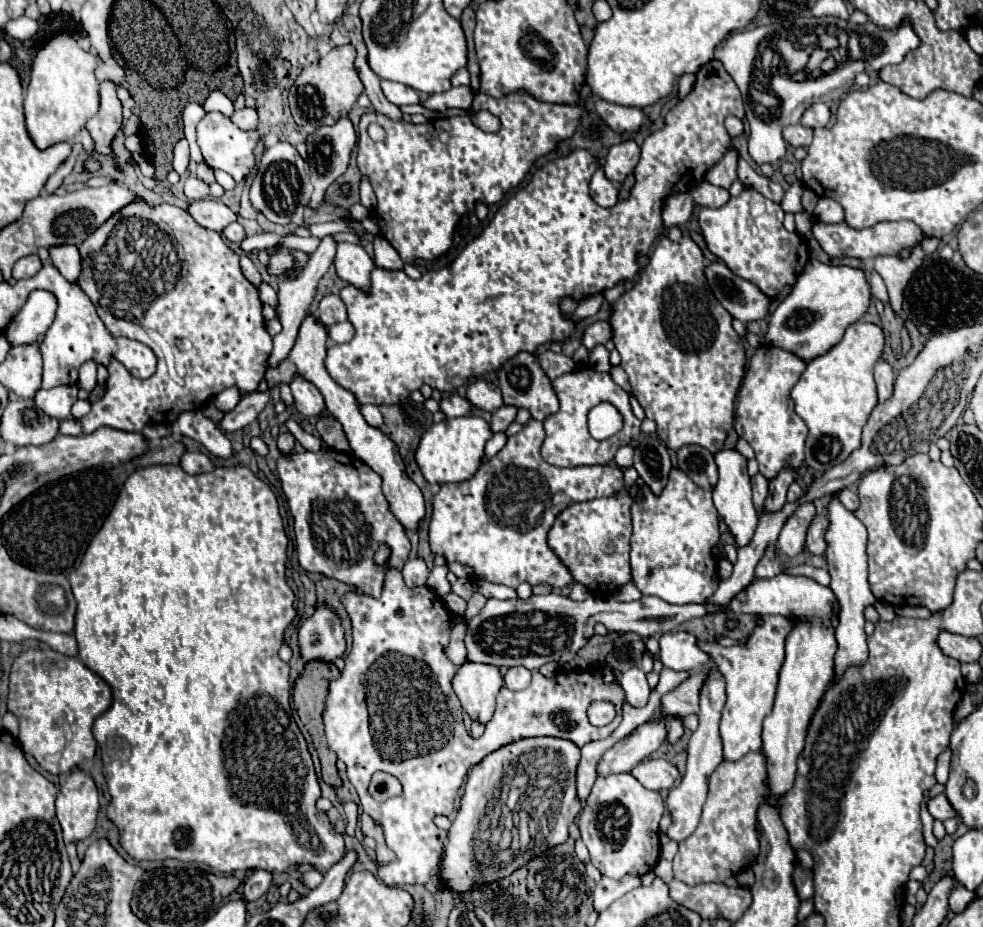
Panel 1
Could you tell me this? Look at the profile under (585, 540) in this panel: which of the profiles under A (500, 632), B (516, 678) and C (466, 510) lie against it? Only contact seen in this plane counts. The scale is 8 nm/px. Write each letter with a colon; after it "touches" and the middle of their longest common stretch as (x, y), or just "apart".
A: touches (600, 597)
B: apart
C: touches (564, 509)

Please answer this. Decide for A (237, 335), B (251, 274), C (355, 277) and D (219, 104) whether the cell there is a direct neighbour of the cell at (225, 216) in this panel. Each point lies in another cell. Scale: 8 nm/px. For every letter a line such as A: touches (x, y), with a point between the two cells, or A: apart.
A: touches (202, 226)
B: apart
C: apart
D: apart

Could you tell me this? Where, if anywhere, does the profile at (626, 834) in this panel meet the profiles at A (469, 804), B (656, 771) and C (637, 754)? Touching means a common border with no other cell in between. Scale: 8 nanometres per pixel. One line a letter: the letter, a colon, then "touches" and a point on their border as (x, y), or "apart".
A: touches (578, 813)
B: touches (642, 783)
C: touches (612, 774)

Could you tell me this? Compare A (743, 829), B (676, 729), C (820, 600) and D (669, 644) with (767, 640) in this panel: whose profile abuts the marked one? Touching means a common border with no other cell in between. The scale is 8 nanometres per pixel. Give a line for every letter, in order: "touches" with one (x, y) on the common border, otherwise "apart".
A: touches (742, 756)
B: apart
C: touches (778, 614)
D: touches (704, 652)

